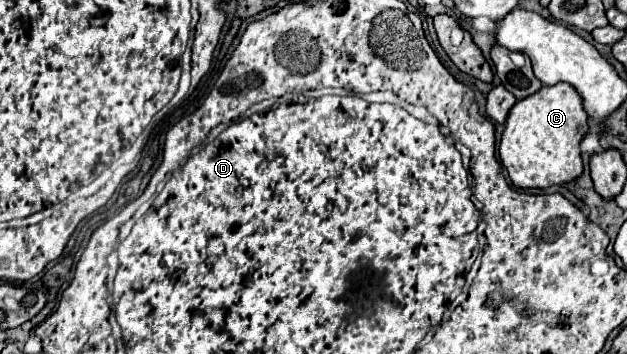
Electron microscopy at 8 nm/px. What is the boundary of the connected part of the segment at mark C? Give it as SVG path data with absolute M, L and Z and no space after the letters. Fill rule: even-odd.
M570 84L542 86L538 94L518 100L514 108L510 108L498 148L500 160L508 170L512 184L522 190L548 188L580 176L580 140L588 128L586 118L582 98L574 92L574 88L570 88Z

